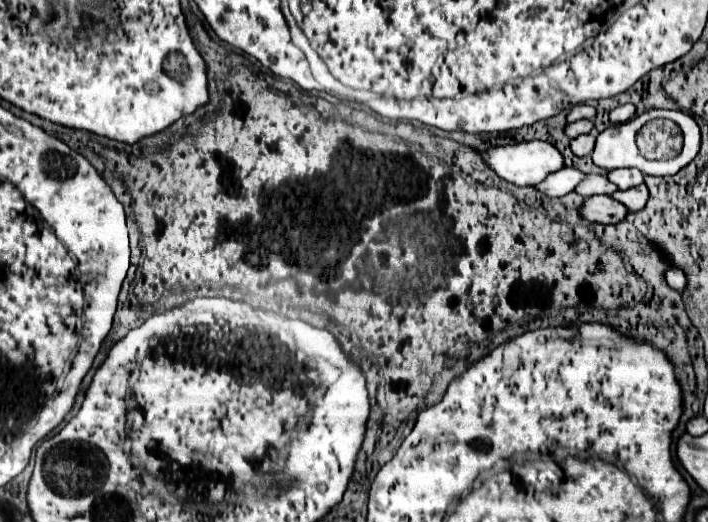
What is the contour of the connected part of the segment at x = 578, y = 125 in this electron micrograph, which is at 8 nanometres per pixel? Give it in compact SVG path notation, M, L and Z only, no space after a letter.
M579 120L579 122L569 124L569 126L565 128L565 134L567 134L569 138L575 138L575 136L581 136L581 134L593 132L593 128L595 128L595 124L593 124L591 120Z

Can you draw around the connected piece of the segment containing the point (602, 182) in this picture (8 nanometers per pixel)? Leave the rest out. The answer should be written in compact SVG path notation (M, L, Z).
M587 174L585 180L577 186L577 194L581 194L583 198L589 196L597 196L597 194L607 194L611 196L613 192L617 192L619 188L615 184L611 184L605 176L595 176L595 174Z

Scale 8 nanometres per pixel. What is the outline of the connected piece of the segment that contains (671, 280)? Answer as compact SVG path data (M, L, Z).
M669 268L669 270L665 272L665 278L667 278L667 284L669 284L673 290L677 290L677 292L683 292L683 288L687 286L687 276L685 276L683 270L679 270L679 268Z

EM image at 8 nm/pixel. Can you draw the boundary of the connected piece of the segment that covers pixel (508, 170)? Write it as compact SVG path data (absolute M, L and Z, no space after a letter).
M541 140L489 148L483 156L503 180L515 186L537 186L545 176L565 166L561 152Z

